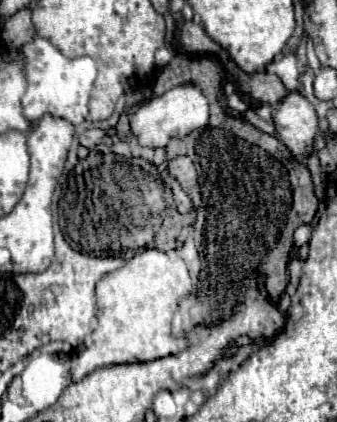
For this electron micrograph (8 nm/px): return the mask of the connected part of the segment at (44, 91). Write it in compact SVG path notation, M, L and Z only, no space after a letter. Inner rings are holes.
M34 37L34 41L24 45L22 49L26 55L26 77L28 77L28 89L22 101L22 109L26 117L36 121L44 113L50 113L54 117L62 117L70 121L72 125L80 125L86 119L84 115L88 115L88 99L90 99L92 83L96 79L94 61L90 57L70 59L42 37Z

